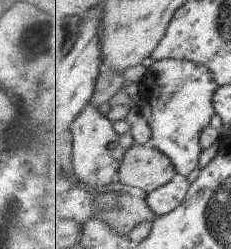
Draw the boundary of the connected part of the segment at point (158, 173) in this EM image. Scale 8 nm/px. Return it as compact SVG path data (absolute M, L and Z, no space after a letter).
M151 143L129 148L121 162L119 181L147 194L167 186L178 171L172 159Z

